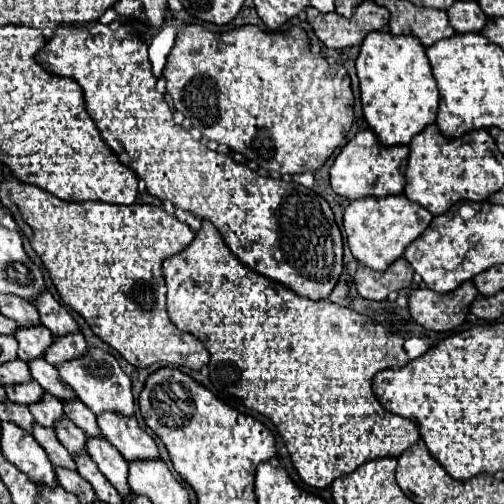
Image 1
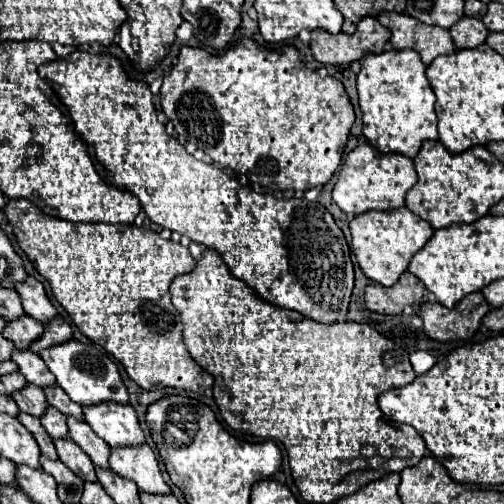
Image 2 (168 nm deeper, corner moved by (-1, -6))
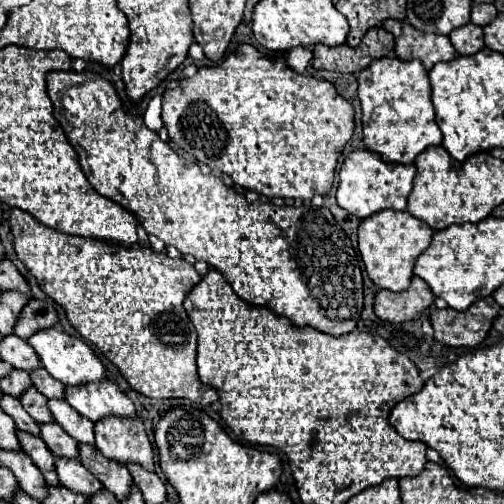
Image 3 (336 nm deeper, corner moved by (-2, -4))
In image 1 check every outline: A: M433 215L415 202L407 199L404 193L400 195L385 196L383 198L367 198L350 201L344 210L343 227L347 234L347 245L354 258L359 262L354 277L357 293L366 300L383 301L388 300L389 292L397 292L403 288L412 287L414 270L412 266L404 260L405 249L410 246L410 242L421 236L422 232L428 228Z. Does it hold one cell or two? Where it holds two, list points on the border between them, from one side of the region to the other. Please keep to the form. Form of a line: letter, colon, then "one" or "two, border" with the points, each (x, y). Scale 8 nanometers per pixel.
A: two, border (403, 257), (399, 257), (382, 271), (362, 263), (359, 264)

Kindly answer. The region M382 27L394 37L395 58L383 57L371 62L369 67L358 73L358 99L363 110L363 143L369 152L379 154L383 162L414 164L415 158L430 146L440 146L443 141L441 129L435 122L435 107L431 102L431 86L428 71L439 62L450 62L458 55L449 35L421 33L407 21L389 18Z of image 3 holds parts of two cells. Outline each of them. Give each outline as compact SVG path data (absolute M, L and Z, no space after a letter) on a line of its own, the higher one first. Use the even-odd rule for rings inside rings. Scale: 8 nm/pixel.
M389 18L382 27L394 37L396 58L420 61L425 70L431 71L439 62L450 62L458 55L449 35L421 33L407 21Z
M383 57L371 62L358 73L358 99L363 110L363 143L369 152L379 154L383 162L414 164L415 158L430 146L440 146L443 141L441 129L435 122L435 107L431 102L431 86L428 71L417 60L399 60Z

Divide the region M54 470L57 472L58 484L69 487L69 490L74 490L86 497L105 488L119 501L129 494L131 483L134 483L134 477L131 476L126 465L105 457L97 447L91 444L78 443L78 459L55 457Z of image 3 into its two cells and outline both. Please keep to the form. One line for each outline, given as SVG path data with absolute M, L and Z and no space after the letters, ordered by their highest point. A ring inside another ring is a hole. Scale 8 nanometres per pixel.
M78 443L78 460L101 482L103 488L117 497L117 501L129 494L134 477L126 465L105 457L94 445L84 443Z
M55 457L54 470L57 472L58 484L86 497L103 488L101 482L76 458Z

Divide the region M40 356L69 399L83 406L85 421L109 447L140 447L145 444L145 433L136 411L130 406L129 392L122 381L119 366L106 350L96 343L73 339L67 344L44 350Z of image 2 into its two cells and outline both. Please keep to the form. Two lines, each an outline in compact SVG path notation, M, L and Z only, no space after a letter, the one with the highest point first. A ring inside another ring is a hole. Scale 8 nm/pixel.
M73 339L67 344L44 350L40 356L48 371L56 377L57 385L77 404L83 407L102 403L129 404L129 392L122 381L119 366L100 345Z
M102 403L83 407L85 421L99 438L111 448L140 447L145 444L145 433L138 421L136 411L129 404Z

